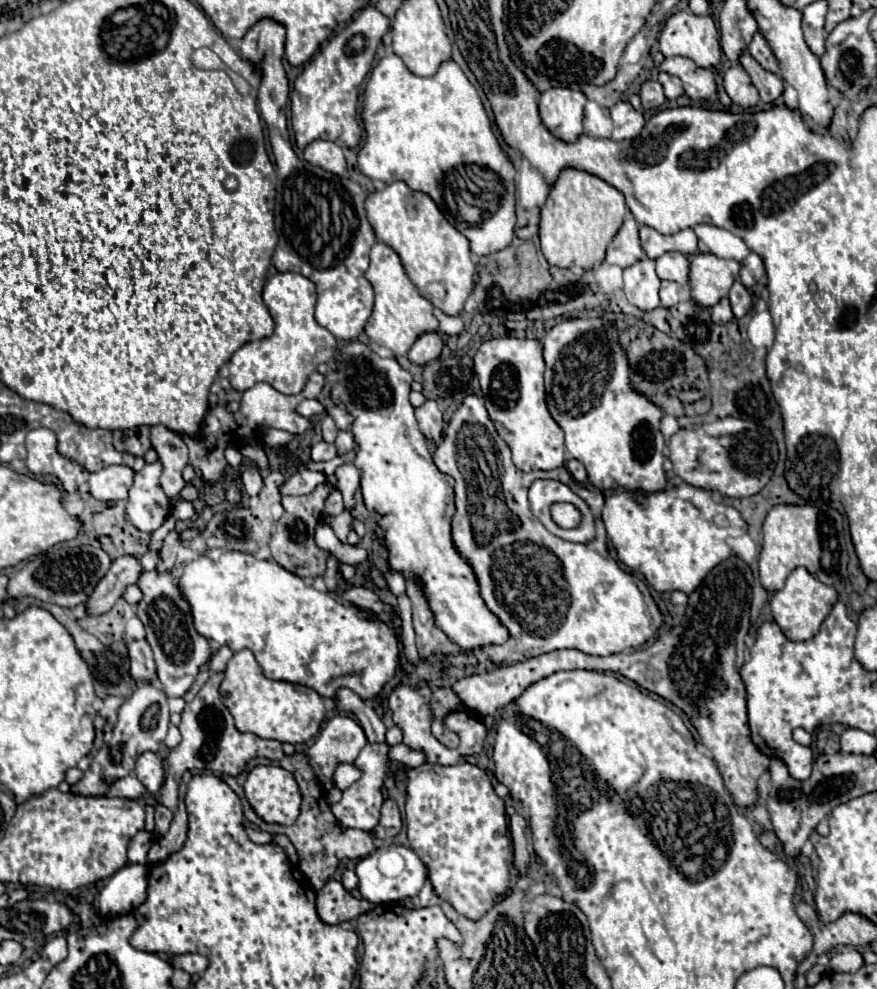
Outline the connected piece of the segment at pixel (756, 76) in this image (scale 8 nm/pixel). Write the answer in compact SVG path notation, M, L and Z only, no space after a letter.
M749 53L741 55L739 61L741 61L743 69L749 73L749 77L751 77L753 85L757 87L763 103L771 105L771 103L775 103L783 95L783 79L779 75L767 73Z

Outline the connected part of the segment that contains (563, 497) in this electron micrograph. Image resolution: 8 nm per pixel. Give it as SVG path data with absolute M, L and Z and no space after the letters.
M535 481L531 487L529 487L529 505L531 505L531 511L533 515L557 537L561 539L567 539L569 535L573 535L571 541L577 541L577 527L575 527L575 533L567 533L567 529L561 529L553 519L551 519L551 513L549 513L549 507L553 503L573 503L581 515L591 515L589 513L589 507L585 505L585 501L581 497L577 497L567 485L559 483L559 481Z

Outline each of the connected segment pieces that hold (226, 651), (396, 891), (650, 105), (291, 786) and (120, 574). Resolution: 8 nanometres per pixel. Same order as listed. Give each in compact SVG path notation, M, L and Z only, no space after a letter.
M221 647L221 649L211 657L209 669L211 669L213 673L223 673L225 667L227 667L227 661L231 659L231 655L233 655L233 651L231 651L229 647Z
M393 845L391 849L405 861L405 869L397 877L387 877L379 871L377 851L357 863L355 873L359 877L359 891L363 899L371 903L397 903L405 897L415 897L427 879L427 869L413 849L401 845Z
M645 81L641 85L641 105L643 109L657 109L665 103L665 95L663 95L663 87L659 81Z
M257 765L249 771L247 781L245 781L245 795L249 803L253 805L255 813L267 821L267 823L281 823L281 825L291 825L295 817L299 815L301 807L301 791L299 785L293 777L291 771L277 767L277 765Z
M125 555L115 559L109 571L105 573L103 581L99 581L99 585L95 585L95 589L91 591L91 597L87 597L85 601L87 615L99 617L107 613L115 605L115 601L123 595L125 587L139 579L139 573L141 573L141 565L135 557Z

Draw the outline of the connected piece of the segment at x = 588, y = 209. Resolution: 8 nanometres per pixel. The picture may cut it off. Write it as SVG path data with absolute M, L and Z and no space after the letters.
M563 169L557 183L555 183L555 187L551 189L551 193L547 197L545 207L541 209L539 235L541 235L541 251L543 251L545 259L549 261L549 265L555 265L555 267L573 267L573 265L577 265L585 271L591 271L597 263L605 261L607 245L611 243L615 233L621 229L625 211L627 211L625 197L615 187L611 187L603 179L599 179L595 175L589 175L585 171Z

